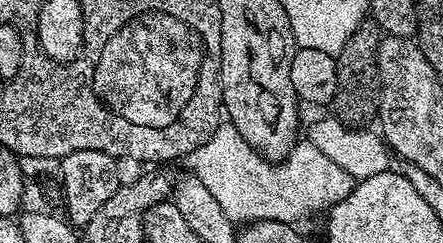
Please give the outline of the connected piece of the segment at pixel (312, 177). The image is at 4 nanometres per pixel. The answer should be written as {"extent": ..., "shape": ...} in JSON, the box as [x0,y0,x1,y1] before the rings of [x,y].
{"extent":[185,121,356,225],"shape":[[[229,121],[220,123],[209,141],[186,155],[185,166],[219,202],[220,209],[235,223],[278,220],[291,225],[320,211],[325,212],[352,191],[356,179],[328,158],[317,145],[299,140],[288,158],[278,164],[252,149]]]}

